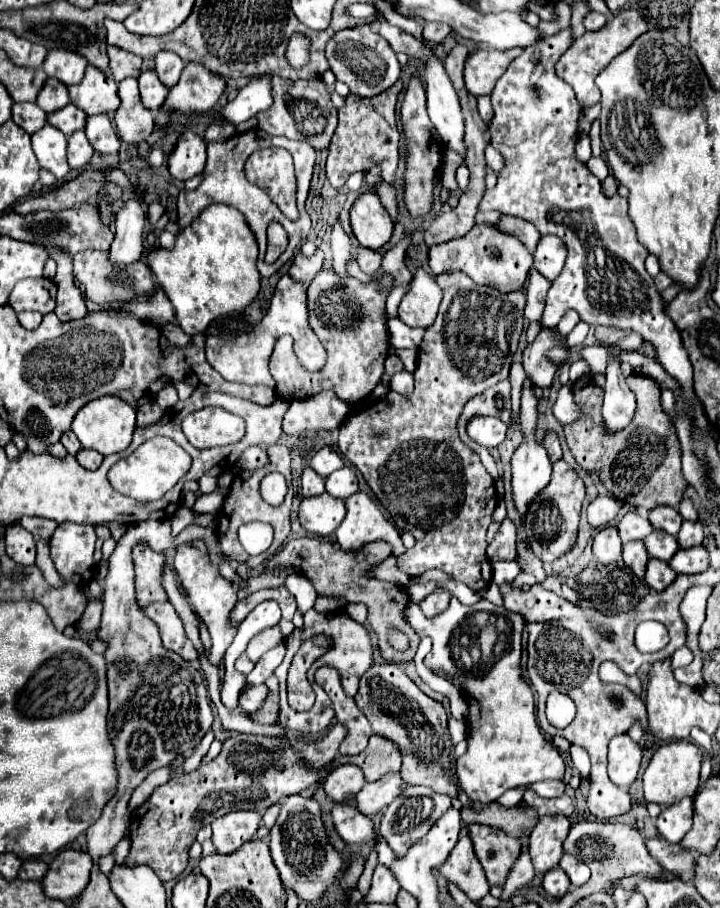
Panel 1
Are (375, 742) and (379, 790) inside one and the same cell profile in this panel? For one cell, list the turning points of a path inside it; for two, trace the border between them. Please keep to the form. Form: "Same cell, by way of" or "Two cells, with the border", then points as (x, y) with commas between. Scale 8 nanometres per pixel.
Two cells, with the border (367, 782), (377, 781), (378, 779), (381, 779), (382, 777), (384, 777), (384, 775), (387, 775), (388, 773), (400, 772)

